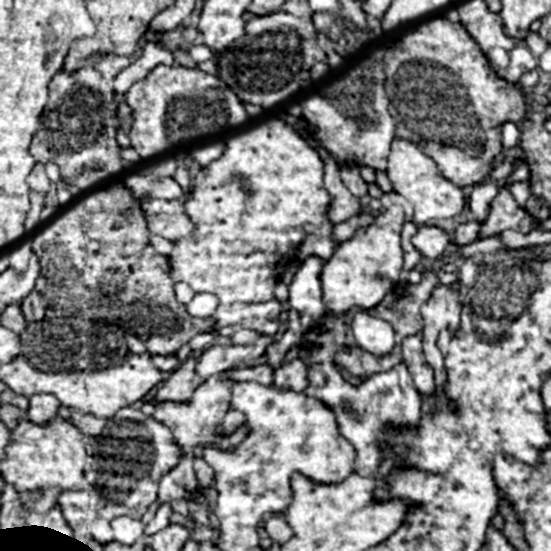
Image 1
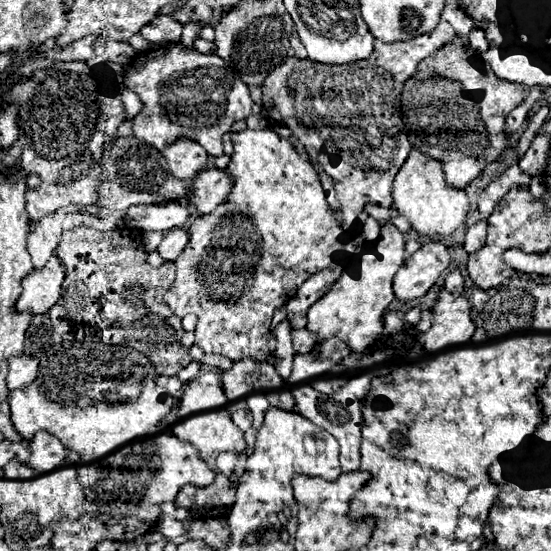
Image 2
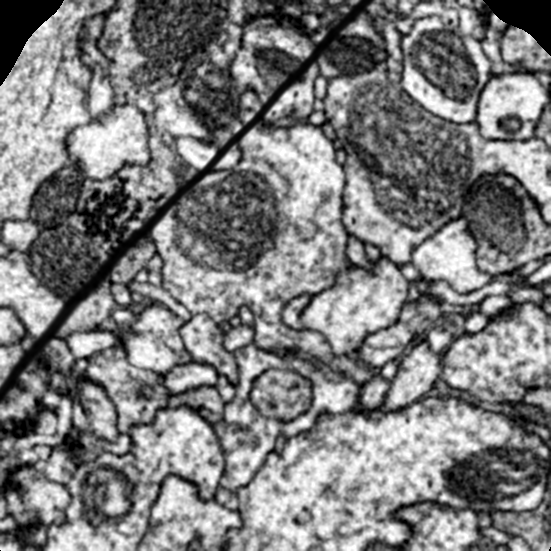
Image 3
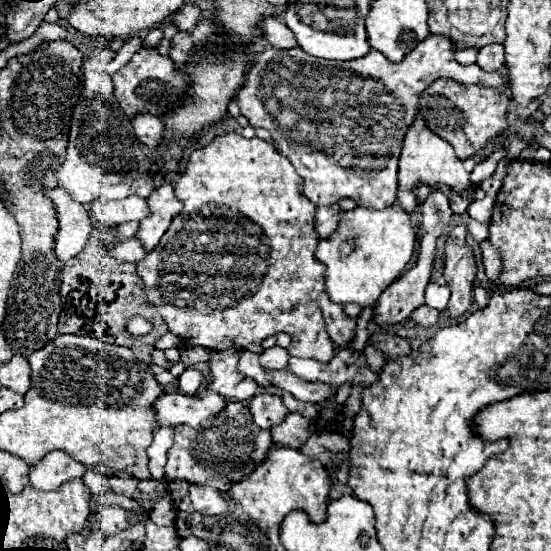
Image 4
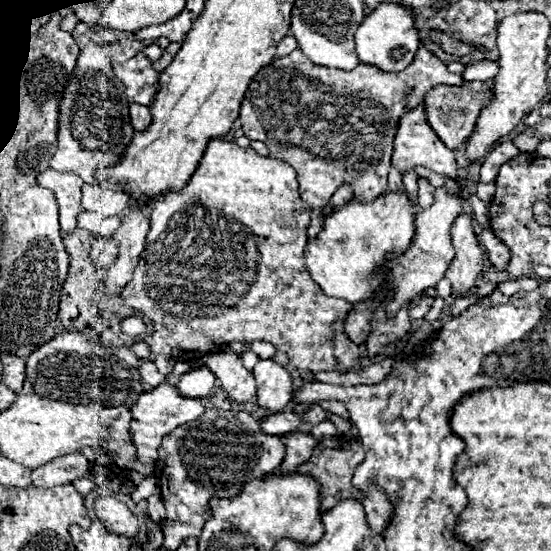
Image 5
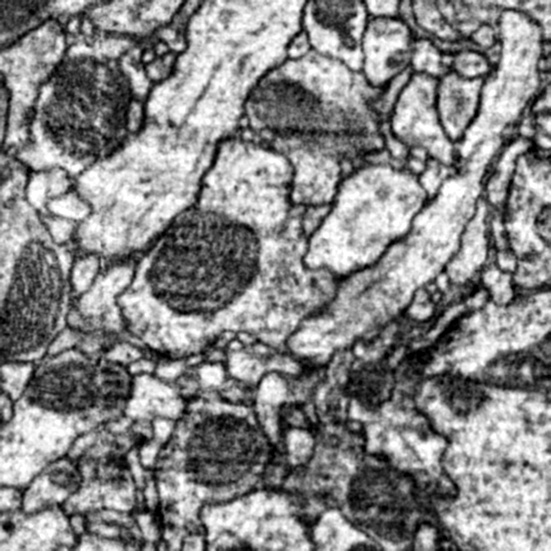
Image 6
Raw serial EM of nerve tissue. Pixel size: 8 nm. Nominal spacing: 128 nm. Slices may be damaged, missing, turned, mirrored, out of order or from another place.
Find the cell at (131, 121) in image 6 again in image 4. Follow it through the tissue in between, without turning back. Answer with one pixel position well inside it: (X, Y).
(149, 129)

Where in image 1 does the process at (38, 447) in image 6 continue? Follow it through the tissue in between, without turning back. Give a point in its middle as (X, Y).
(92, 368)

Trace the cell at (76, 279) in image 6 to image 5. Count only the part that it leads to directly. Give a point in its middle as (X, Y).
(103, 254)

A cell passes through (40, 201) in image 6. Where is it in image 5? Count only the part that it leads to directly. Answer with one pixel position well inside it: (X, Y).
(68, 188)

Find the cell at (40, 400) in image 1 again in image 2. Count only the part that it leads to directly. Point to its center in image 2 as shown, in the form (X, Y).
(46, 453)

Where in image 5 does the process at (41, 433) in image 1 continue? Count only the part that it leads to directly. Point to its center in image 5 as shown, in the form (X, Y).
(36, 542)

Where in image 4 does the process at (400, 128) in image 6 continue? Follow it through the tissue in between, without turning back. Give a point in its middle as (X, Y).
(426, 157)

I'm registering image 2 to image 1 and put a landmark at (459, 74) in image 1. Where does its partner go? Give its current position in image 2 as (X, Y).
(470, 80)

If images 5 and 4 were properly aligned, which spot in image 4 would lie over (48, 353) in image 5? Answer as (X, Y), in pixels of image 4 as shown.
(53, 356)

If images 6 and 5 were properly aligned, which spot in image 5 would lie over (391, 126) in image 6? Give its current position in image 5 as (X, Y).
(386, 129)

